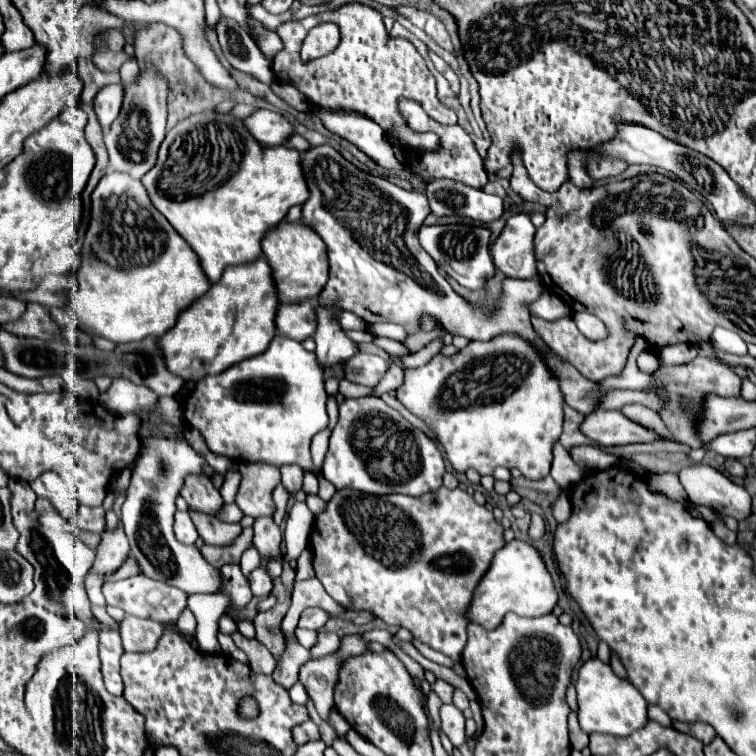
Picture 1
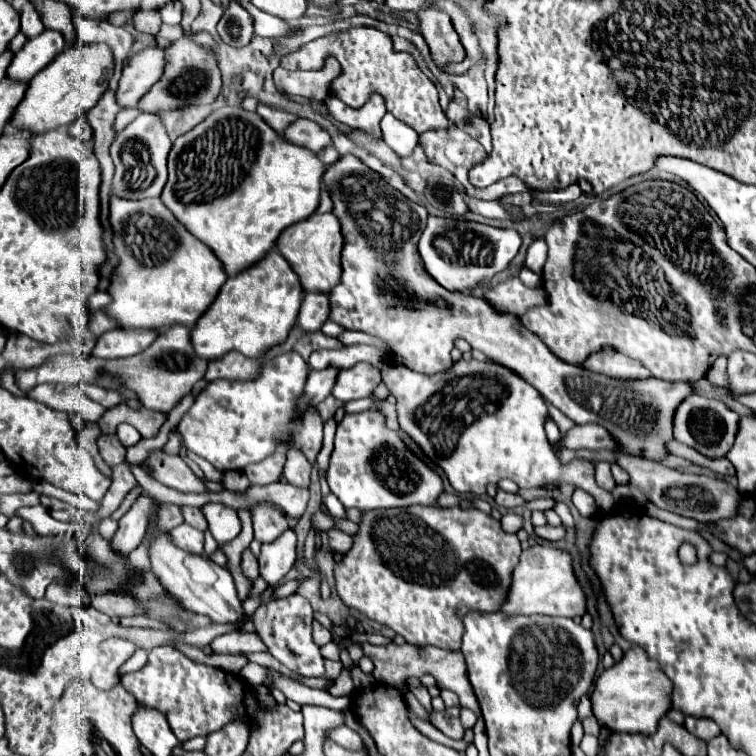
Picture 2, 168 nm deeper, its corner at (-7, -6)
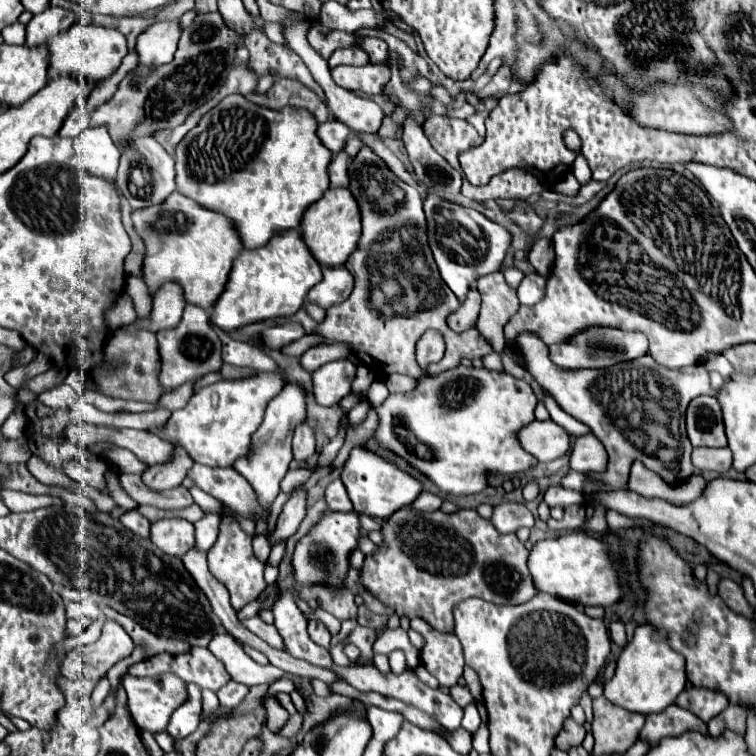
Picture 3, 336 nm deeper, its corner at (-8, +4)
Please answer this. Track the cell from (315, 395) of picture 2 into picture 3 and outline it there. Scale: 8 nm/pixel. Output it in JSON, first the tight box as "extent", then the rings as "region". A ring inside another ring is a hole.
{"extent":[232,383,306,509],"region":[[[290,383],[286,385],[280,395],[276,395],[266,409],[266,417],[260,425],[260,429],[256,429],[256,433],[252,435],[252,449],[248,453],[248,457],[240,457],[240,461],[234,461],[232,467],[252,485],[254,493],[256,493],[256,501],[260,503],[262,509],[270,509],[270,505],[274,503],[278,491],[280,491],[280,481],[284,479],[292,457],[292,429],[306,421],[306,401],[304,401],[304,391],[296,385]]]}

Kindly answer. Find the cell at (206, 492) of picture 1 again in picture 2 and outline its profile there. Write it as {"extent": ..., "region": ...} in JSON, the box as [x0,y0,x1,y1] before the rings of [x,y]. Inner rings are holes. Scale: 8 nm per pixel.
{"extent":[145,449,207,493],"region":[[[161,449],[153,451],[145,461],[153,469],[153,479],[183,493],[207,493],[205,479],[197,477],[183,457],[167,455]]]}

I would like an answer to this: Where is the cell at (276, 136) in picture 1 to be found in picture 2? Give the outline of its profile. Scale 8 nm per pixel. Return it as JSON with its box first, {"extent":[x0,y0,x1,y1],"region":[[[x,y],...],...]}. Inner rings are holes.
{"extent":[283,119,331,153],"region":[[[307,119],[293,121],[283,131],[283,139],[287,139],[293,145],[301,145],[305,149],[311,149],[313,153],[321,153],[331,143],[329,133],[325,129],[321,129],[317,123],[307,121]]]}

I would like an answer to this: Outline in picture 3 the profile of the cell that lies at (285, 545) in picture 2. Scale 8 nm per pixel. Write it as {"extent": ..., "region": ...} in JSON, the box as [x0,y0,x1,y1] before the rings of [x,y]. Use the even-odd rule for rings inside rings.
{"extent":[270,485,306,543],"region":[[[298,485],[292,489],[290,499],[284,503],[284,509],[278,517],[278,523],[272,529],[270,541],[278,543],[278,541],[294,535],[300,521],[304,519],[304,515],[306,515],[306,489],[304,489],[304,485]]]}

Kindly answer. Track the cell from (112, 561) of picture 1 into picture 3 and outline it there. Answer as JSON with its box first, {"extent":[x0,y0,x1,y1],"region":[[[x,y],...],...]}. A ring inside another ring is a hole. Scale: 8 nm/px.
{"extent":[142,445,194,491],"region":[[[176,445],[176,461],[168,461],[168,465],[154,465],[154,467],[150,467],[142,475],[142,481],[154,491],[172,489],[172,487],[178,487],[182,483],[182,479],[186,477],[188,469],[192,465],[194,465],[194,461],[186,455],[186,451]]]}

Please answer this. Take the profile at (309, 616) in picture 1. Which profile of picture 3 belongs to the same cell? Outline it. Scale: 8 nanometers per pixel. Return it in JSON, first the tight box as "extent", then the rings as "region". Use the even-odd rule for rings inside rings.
{"extent":[308,621,330,649],"region":[[[310,621],[308,623],[308,635],[310,635],[310,639],[316,645],[328,649],[328,645],[330,645],[330,633],[328,633],[328,629],[320,621]]]}

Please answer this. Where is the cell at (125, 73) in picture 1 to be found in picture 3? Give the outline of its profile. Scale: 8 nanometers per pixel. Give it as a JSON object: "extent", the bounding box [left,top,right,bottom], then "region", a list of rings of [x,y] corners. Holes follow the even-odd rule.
{"extent":[74,127,120,185],"region":[[[104,127],[82,131],[74,139],[74,153],[84,163],[88,173],[104,177],[110,185],[116,185],[120,153]]]}

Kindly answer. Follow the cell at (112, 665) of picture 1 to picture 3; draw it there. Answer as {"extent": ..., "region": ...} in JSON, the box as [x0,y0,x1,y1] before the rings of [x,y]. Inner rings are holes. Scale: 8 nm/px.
{"extent":[60,619,134,681],"region":[[[106,619],[104,625],[102,625],[102,635],[100,635],[100,639],[98,639],[96,643],[92,643],[92,645],[80,645],[80,647],[72,649],[72,651],[62,659],[62,663],[60,663],[60,675],[66,677],[66,679],[70,679],[70,681],[80,681],[82,675],[84,675],[86,679],[98,681],[98,679],[102,679],[102,677],[106,675],[106,671],[108,671],[110,667],[114,667],[120,659],[128,657],[128,655],[132,653],[132,649],[134,649],[134,643],[132,643],[130,635],[128,635],[116,621]]]}

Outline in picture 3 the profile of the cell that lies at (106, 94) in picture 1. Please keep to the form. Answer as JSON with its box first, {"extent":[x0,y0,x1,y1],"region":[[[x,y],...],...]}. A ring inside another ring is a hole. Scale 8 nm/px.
{"extent":[136,21,180,67],"region":[[[158,21],[148,27],[136,43],[140,63],[148,67],[158,67],[172,61],[180,33],[180,21]]]}

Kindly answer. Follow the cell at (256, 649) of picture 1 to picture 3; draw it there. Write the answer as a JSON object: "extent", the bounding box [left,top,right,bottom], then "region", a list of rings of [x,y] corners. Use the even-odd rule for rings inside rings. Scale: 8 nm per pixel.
{"extent":[102,607,191,665],"region":[[[102,607],[102,613],[108,617],[108,619],[114,619],[116,623],[120,623],[132,637],[134,641],[134,653],[128,657],[128,663],[134,665],[138,661],[144,661],[156,653],[182,653],[188,651],[191,646],[186,641],[180,641],[180,639],[164,639],[164,637],[156,637],[152,635],[150,631],[144,631],[144,627],[140,627],[136,621],[116,613],[114,609],[110,607]]]}

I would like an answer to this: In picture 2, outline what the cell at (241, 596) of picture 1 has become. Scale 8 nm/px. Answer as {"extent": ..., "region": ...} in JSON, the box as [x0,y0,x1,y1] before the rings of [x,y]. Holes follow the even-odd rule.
{"extent":[241,551,259,581],"region":[[[243,551],[241,567],[243,567],[243,575],[247,575],[247,579],[255,581],[259,577],[259,565],[257,565],[257,559],[251,551]]]}

